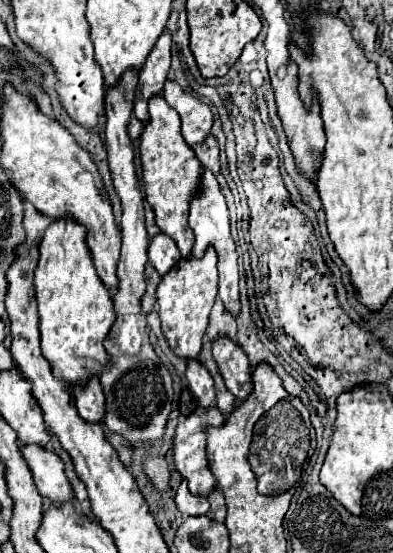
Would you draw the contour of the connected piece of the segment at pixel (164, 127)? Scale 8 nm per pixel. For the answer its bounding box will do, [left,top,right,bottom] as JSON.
[140,95,202,259]

